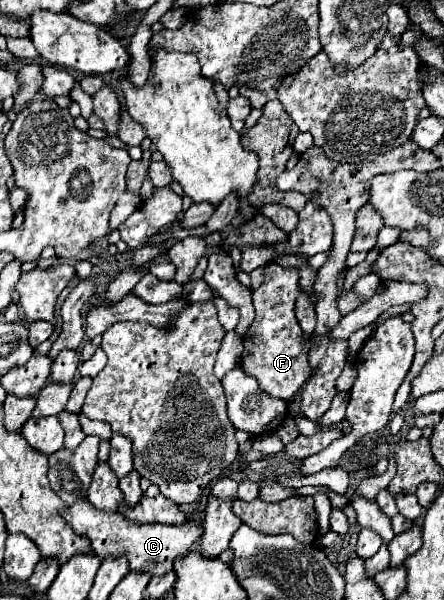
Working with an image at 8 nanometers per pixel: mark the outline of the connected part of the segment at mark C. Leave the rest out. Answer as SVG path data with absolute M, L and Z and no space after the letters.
M79 501L73 507L67 507L63 511L63 519L81 535L87 535L91 539L95 555L101 559L105 557L125 557L129 561L129 571L149 573L149 575L165 575L173 571L175 559L187 555L189 547L199 541L201 537L201 521L193 519L185 525L133 525L129 523L121 513L101 513L99 509L93 509L89 501Z

